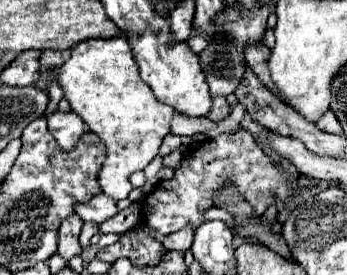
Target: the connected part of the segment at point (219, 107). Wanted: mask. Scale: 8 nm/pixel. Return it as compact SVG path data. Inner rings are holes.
M219 96L219 98L213 98L213 108L211 108L211 112L209 112L207 118L211 118L211 120L223 120L223 118L229 116L229 112L231 112L231 106L227 104L225 98Z

